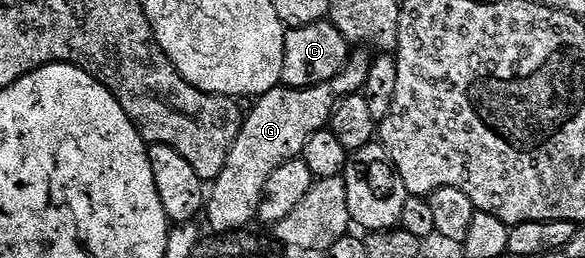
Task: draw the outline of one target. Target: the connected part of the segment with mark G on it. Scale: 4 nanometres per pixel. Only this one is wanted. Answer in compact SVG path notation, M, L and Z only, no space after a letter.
M354 49L345 67L329 82L302 90L279 85L256 99L250 105L253 106L250 110L248 107L239 136L227 156L227 164L207 194L208 229L212 233L244 230L252 223L249 221L257 218L257 209L261 206L261 197L267 188L271 172L275 172L275 168L287 160L302 157L307 140L311 140L315 132L330 125L333 110L340 102L352 94L364 91L372 63L373 58L368 49Z

